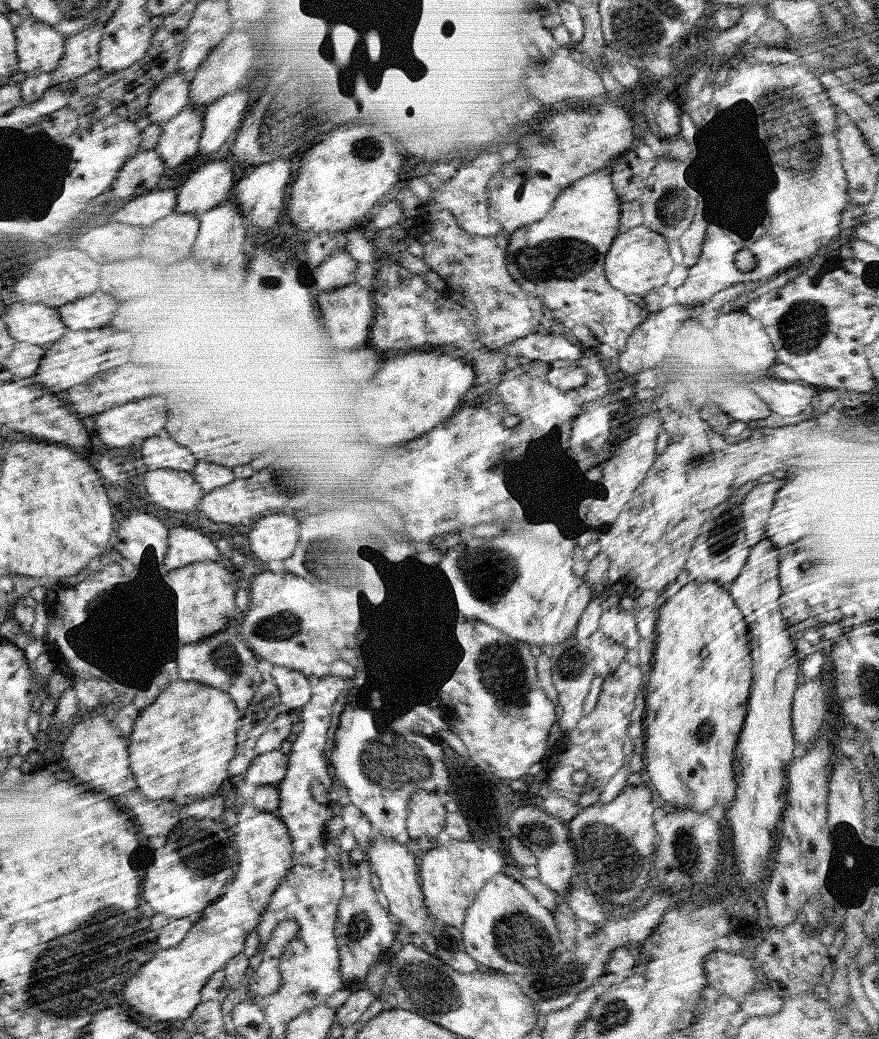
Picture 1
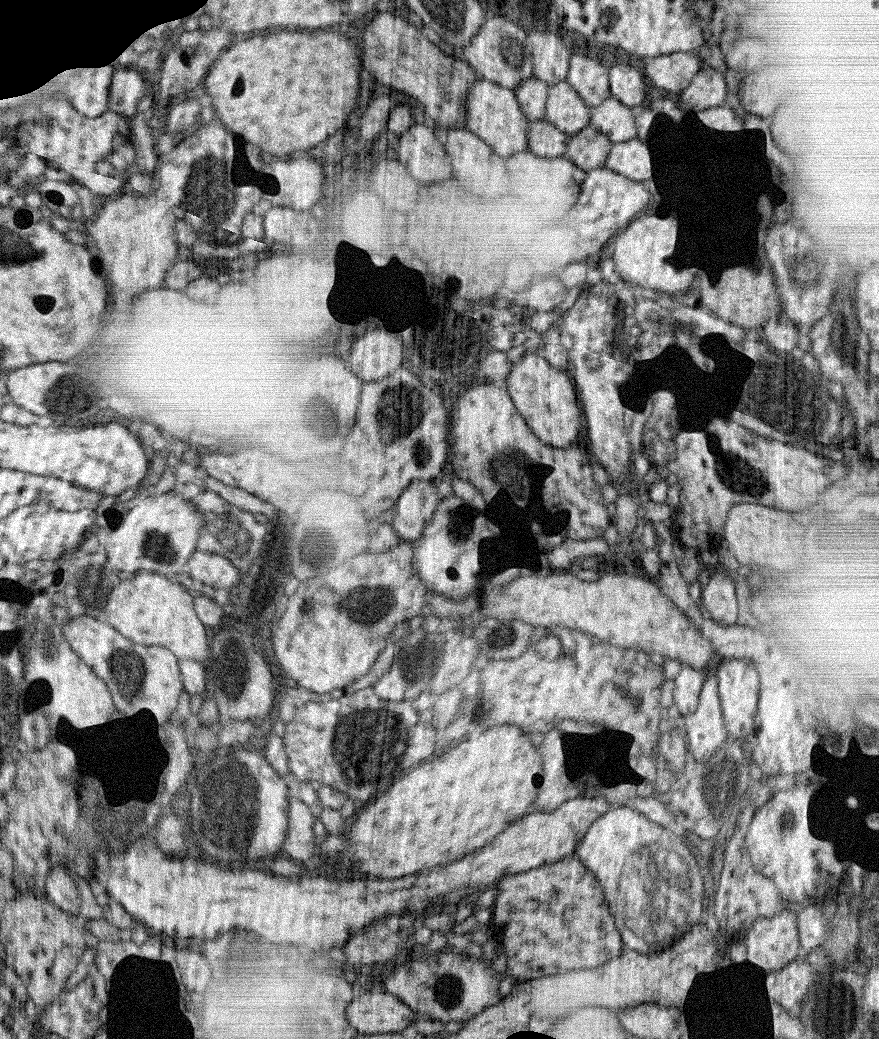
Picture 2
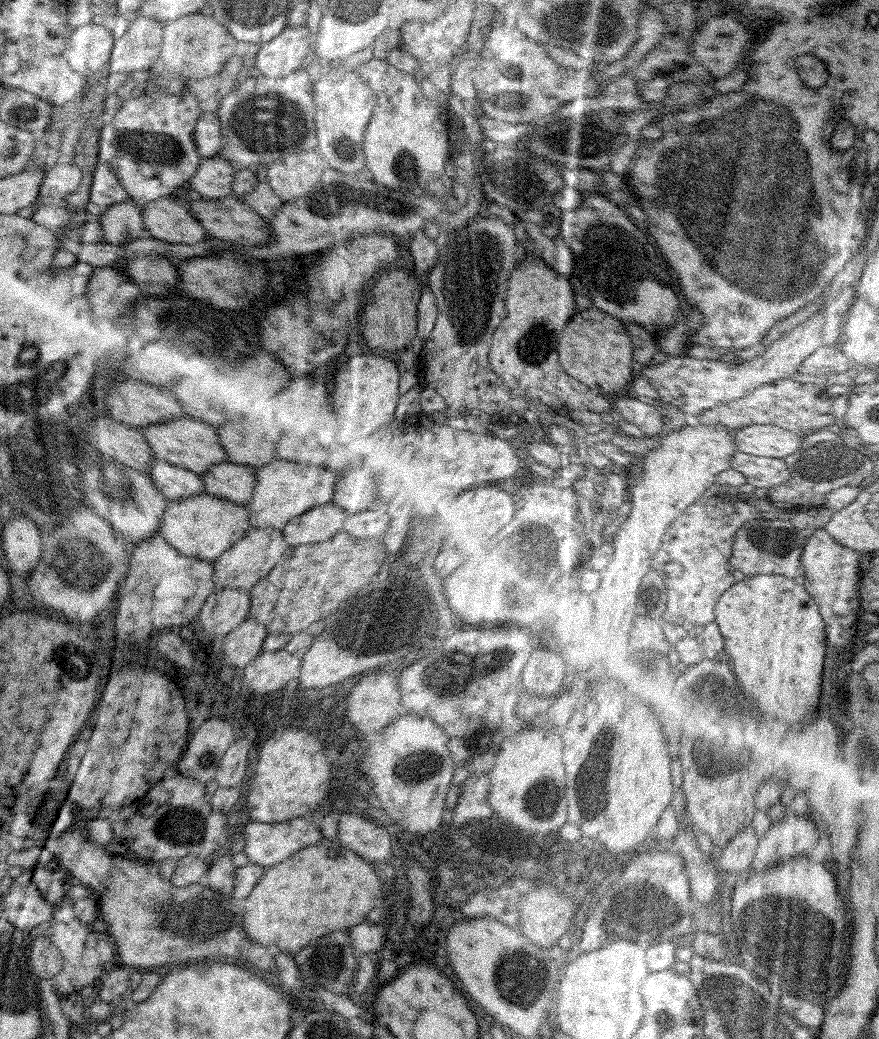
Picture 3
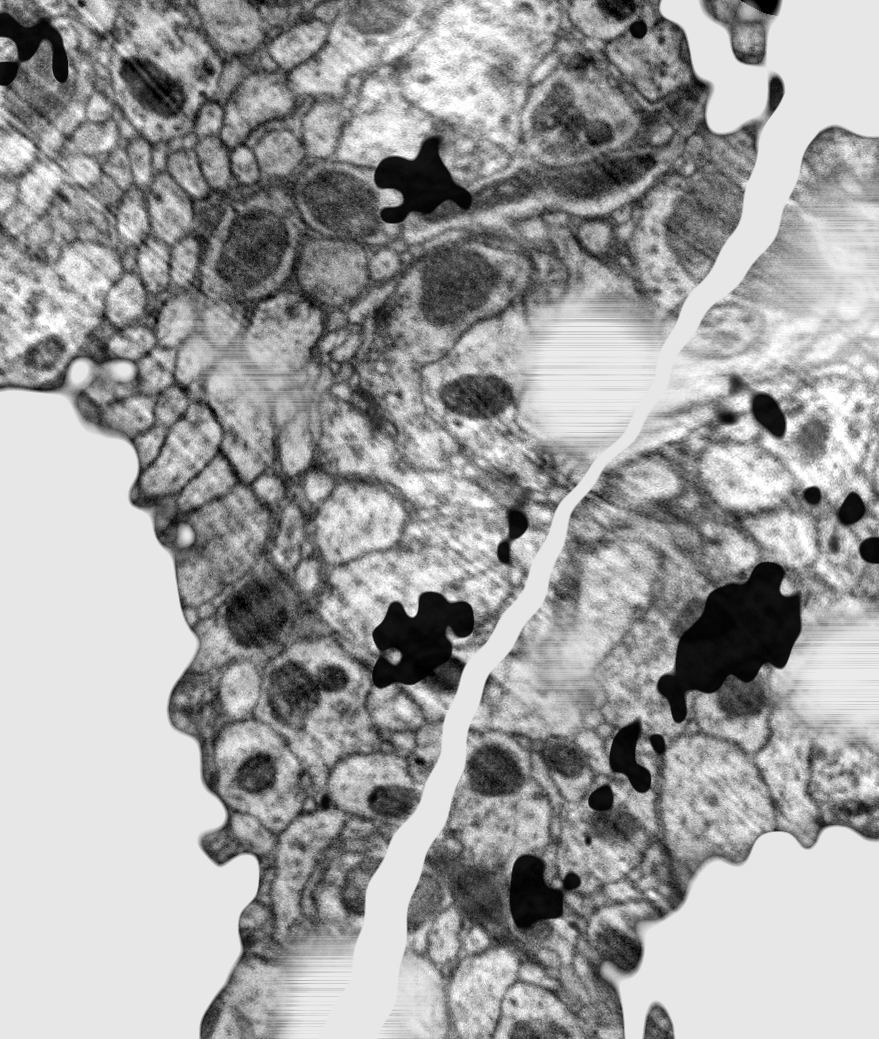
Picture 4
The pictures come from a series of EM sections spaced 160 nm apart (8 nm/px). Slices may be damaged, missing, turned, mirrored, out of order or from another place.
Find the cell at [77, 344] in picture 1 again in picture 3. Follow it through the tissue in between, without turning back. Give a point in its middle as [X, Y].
[203, 529]

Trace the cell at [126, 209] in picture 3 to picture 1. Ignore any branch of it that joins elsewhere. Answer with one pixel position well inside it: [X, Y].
[168, 101]

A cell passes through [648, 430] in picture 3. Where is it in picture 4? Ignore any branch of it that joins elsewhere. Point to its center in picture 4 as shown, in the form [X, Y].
[648, 480]

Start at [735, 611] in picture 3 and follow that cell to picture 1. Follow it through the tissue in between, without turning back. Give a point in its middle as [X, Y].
[699, 693]

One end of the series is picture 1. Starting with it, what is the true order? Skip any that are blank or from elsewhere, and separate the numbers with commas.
1, 4, 2, 3

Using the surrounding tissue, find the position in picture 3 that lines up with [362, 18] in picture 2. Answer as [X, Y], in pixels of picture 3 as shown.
[93, 671]

